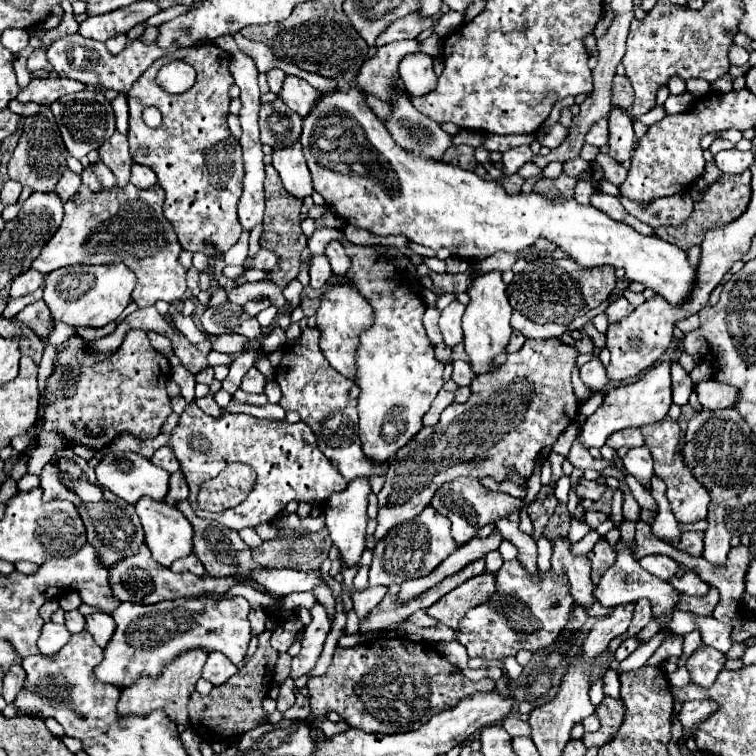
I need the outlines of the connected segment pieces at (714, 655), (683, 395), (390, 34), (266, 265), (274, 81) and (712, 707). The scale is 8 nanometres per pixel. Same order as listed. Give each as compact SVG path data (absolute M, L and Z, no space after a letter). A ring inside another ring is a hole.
M711 647L697 649L697 653L693 653L687 659L687 671L691 673L691 683L703 689L709 689L715 683L721 669L723 669L723 653Z
M677 361L671 363L671 379L673 379L673 403L685 405L693 391L693 381Z
M413 11L407 17L393 23L385 33L381 33L377 39L377 47L393 43L393 41L401 41L401 39L415 39L421 31L429 29L431 23L433 23L433 19L423 19L423 15L419 15L419 11Z
M261 249L261 251L255 255L253 261L245 261L243 265L245 265L245 269L255 267L255 269L267 269L267 271L269 271L269 269L279 267L279 259L275 259L275 253L273 253L273 251Z
M275 67L275 69L269 69L269 71L267 71L267 81L269 81L269 87L271 87L273 93L279 93L283 79L285 79L285 73L283 73L281 69Z
M685 701L681 711L679 711L679 721L685 729L685 735L689 737L691 735L691 729L693 725L699 721L699 719L705 719L707 715L711 715L713 711L717 711L717 703L713 701Z

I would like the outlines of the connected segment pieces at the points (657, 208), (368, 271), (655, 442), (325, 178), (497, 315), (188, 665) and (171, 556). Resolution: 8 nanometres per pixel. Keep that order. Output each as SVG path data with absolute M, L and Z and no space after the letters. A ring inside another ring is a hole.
M689 193L671 195L671 197L659 197L651 203L635 203L627 197L619 197L623 207L637 217L639 221L659 227L659 225L681 225L687 221L687 217L693 211L693 201Z
M321 228L307 241L310 256L305 263L310 265L312 257L323 254L327 242L333 240L345 243L345 251L353 263L347 275L375 311L375 323L371 329L363 331L357 353L357 385L361 387L357 405L359 441L369 459L375 459L375 463L389 463L389 459L423 427L421 419L443 387L443 363L435 359L433 345L423 327L425 303L419 295L397 285L401 277L387 257L377 255L369 247L349 245L338 229Z
M669 417L651 423L651 425L643 425L641 433L645 437L645 447L649 447L649 451L653 453L653 461L655 461L655 475L659 479L665 481L667 485L667 499L671 503L671 511L675 515L675 519L679 523L695 523L701 519L707 519L707 509L709 509L709 493L707 489L695 479L693 471L687 467L687 461L683 459L683 453L679 451L679 437L681 437L681 429L677 425L677 421L671 421Z
M345 85L345 87L339 87L335 91L329 91L329 93L323 93L317 101L315 101L315 107L311 107L311 113L303 119L303 135L301 135L301 143L303 143L303 155L307 159L307 165L309 165L309 171L313 175L313 187L317 193L323 195L323 199L327 201L329 207L333 207L343 219L345 223L349 225L355 225L355 227L361 227L361 229L367 229L375 235L405 235L409 241L413 243L419 243L423 247L429 247L433 251L439 251L441 247L449 249L451 255L455 257L461 257L461 259L467 259L467 261L477 261L477 259L487 259L491 257L495 251L511 251L511 253L517 253L517 251L523 251L525 247L533 245L539 237L545 237L549 241L553 241L555 245L559 245L563 251L567 251L577 263L581 263L583 267L599 267L599 265L611 265L615 269L623 267L625 269L625 277L629 281L639 281L643 283L645 287L653 289L657 295L661 295L663 299L667 299L667 303L675 305L675 307L681 307L685 301L691 299L691 291L695 289L695 275L697 275L697 267L693 267L687 259L687 253L683 249L679 249L677 245L669 243L669 241L663 241L661 237L657 235L639 235L633 227L629 225L623 225L619 221L613 221L611 217L607 217L603 211L591 207L591 205L579 205L575 199L567 199L567 201L549 201L545 199L543 195L535 195L533 191L529 195L523 195L523 193L517 193L517 195L507 195L505 189L501 187L501 181L485 181L481 179L479 175L475 175L473 171L467 171L467 169L461 169L457 165L451 165L451 163L443 163L443 161L435 161L435 159L427 159L427 157L421 157L421 155L415 155L415 151L407 151L407 149L401 149L393 139L391 139L391 133L387 131L385 123L371 111L371 107L367 105L365 101L367 93L365 91L359 91L359 85ZM319 109L333 109L329 111L329 115L323 115L319 117Z
M491 271L485 275L477 275L469 285L469 297L471 303L465 309L463 315L463 333L465 333L465 353L469 355L469 363L475 371L475 375L491 373L495 367L495 357L505 355L505 349L511 339L511 313L513 307L509 305L509 299L505 295L505 283L501 279L501 273Z
M201 649L199 651L187 651L185 655L179 655L173 663L169 663L157 681L153 681L149 677L139 679L133 687L127 687L121 691L121 697L117 703L117 713L119 715L147 715L151 711L161 709L167 713L167 717L171 721L181 723L181 725L189 725L187 703L189 703L191 693L195 691L197 679L201 677L201 669L205 665L205 659L207 659L207 653Z
M139 499L135 511L141 519L147 547L153 559L169 567L175 559L193 551L193 529L185 515L167 501L155 503L153 499Z

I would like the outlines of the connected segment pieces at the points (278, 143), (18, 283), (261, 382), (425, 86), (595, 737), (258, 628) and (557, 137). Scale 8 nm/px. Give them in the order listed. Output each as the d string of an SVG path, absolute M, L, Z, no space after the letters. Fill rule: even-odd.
M281 99L261 105L259 111L261 143L277 147L291 147L301 135L301 119Z
M35 269L25 271L23 275L19 275L19 279L13 279L11 297L23 297L27 293L33 293L41 283L43 283L43 275L39 275L39 271Z
M251 367L247 371L247 375L243 377L241 389L247 391L247 393L263 393L263 389L265 389L265 377L263 377L263 373L257 367Z
M425 53L405 55L399 63L399 75L411 97L425 95L437 85L437 77L433 73L433 59Z
M605 695L605 699L599 703L597 707L597 717L601 721L601 727L599 731L595 733L585 733L583 735L583 743L587 747L603 747L607 745L615 733L619 731L621 727L621 721L625 717L625 707L623 707L623 701L621 699L613 699L609 695Z
M252 609L249 613L249 621L253 635L259 635L266 630L268 620L267 612L262 609Z
M553 125L551 127L551 131L545 135L545 139L541 141L541 145L545 145L545 147L549 147L549 149L555 149L555 147L559 147L565 139L567 139L567 135L569 135L569 131L563 127L563 125Z

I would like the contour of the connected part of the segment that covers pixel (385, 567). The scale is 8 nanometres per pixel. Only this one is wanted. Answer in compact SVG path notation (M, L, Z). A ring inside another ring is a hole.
M425 507L415 519L399 523L393 527L373 549L373 563L369 569L369 583L373 585L391 585L405 583L407 579L419 579L429 575L445 557L457 549L455 539L451 537L451 521L445 515L439 515L433 507Z

